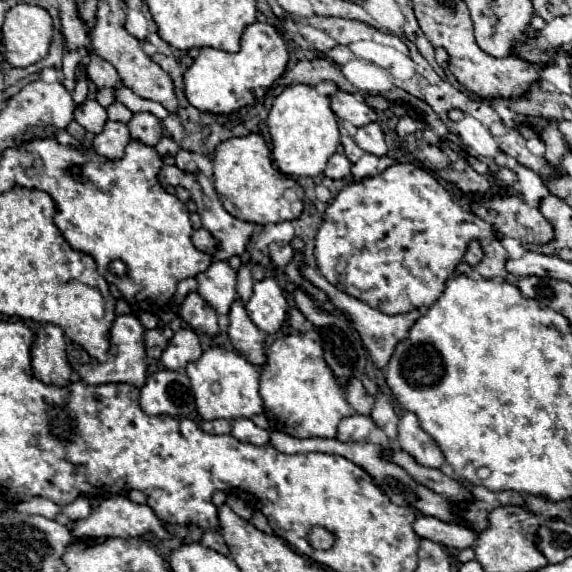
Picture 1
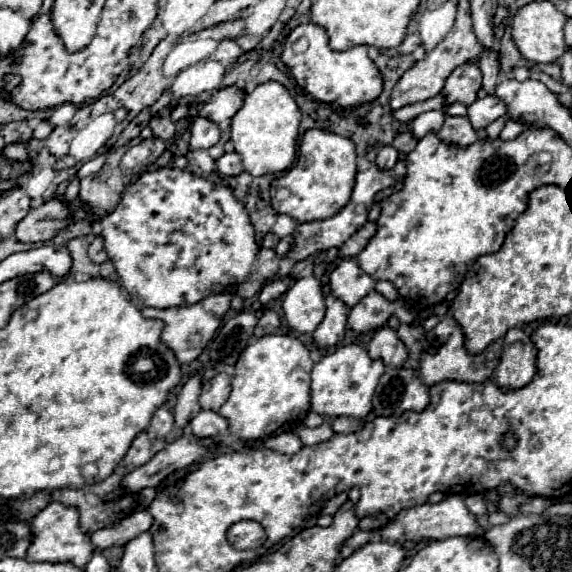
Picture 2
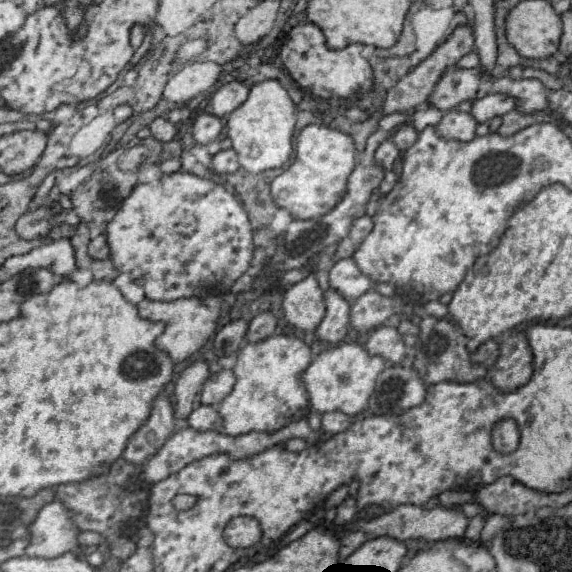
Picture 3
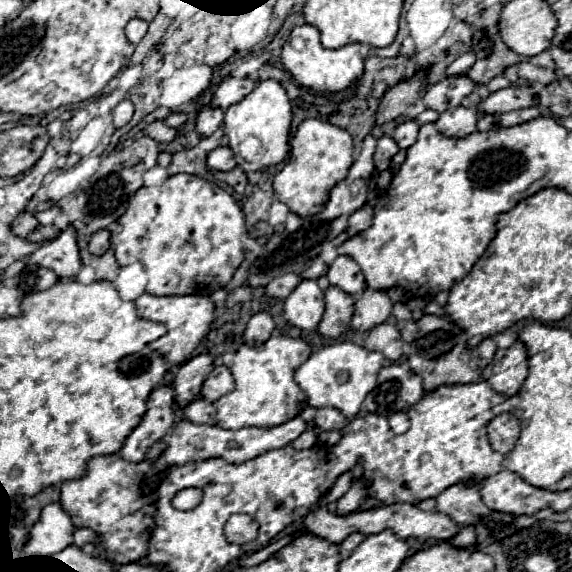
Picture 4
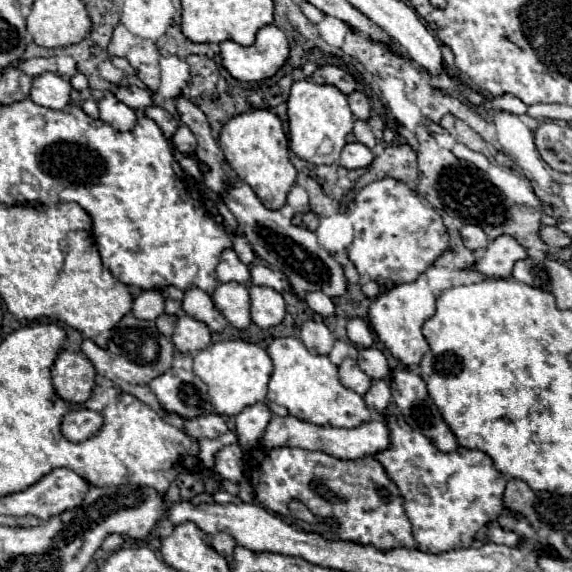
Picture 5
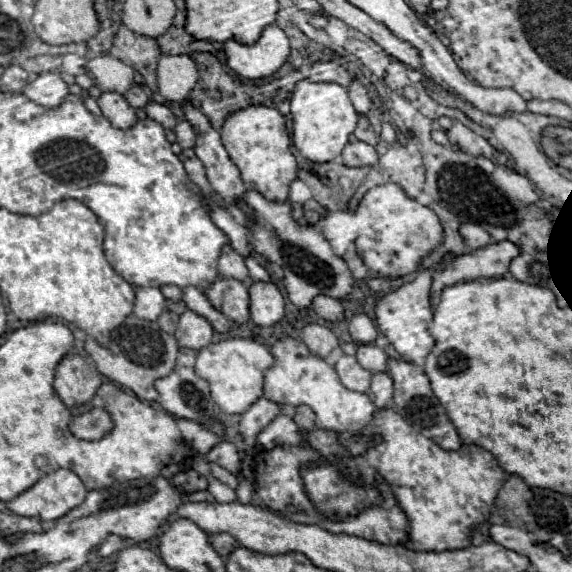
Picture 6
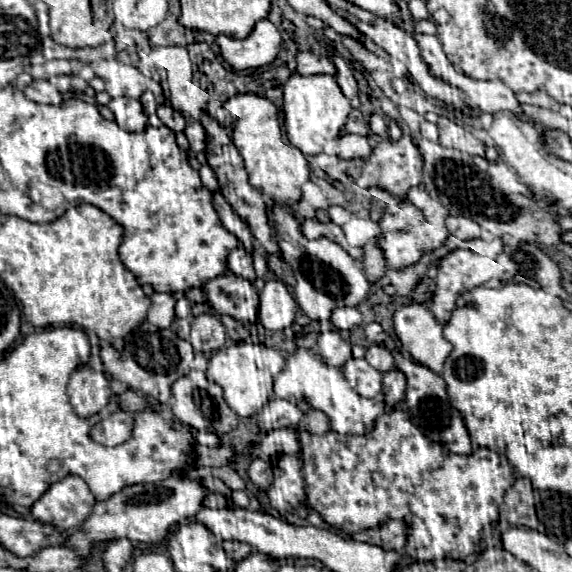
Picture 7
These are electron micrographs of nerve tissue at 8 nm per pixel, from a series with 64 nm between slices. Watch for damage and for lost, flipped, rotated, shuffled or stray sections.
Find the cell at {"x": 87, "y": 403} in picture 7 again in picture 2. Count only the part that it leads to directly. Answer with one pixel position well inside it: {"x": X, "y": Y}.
{"x": 517, "y": 368}

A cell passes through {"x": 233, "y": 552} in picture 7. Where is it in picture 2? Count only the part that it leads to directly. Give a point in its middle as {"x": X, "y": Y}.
{"x": 356, "y": 541}

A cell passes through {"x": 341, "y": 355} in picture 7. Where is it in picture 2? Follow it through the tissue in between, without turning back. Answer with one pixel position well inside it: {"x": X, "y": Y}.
{"x": 266, "y": 324}

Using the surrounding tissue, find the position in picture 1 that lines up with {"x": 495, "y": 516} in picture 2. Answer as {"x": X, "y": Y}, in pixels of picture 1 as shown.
{"x": 76, "y": 516}

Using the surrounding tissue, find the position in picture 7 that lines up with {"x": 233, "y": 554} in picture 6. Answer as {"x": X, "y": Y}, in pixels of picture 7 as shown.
{"x": 244, "y": 560}

